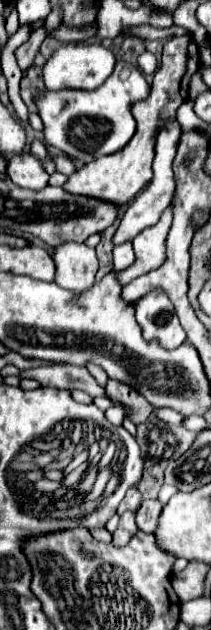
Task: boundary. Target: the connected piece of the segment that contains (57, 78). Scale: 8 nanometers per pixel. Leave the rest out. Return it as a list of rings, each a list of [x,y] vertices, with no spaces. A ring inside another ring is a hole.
[[[71,43],[61,45],[43,65],[43,83],[49,91],[61,91],[61,89],[85,89],[91,91],[99,87],[113,71],[115,57],[113,53],[95,43]]]

